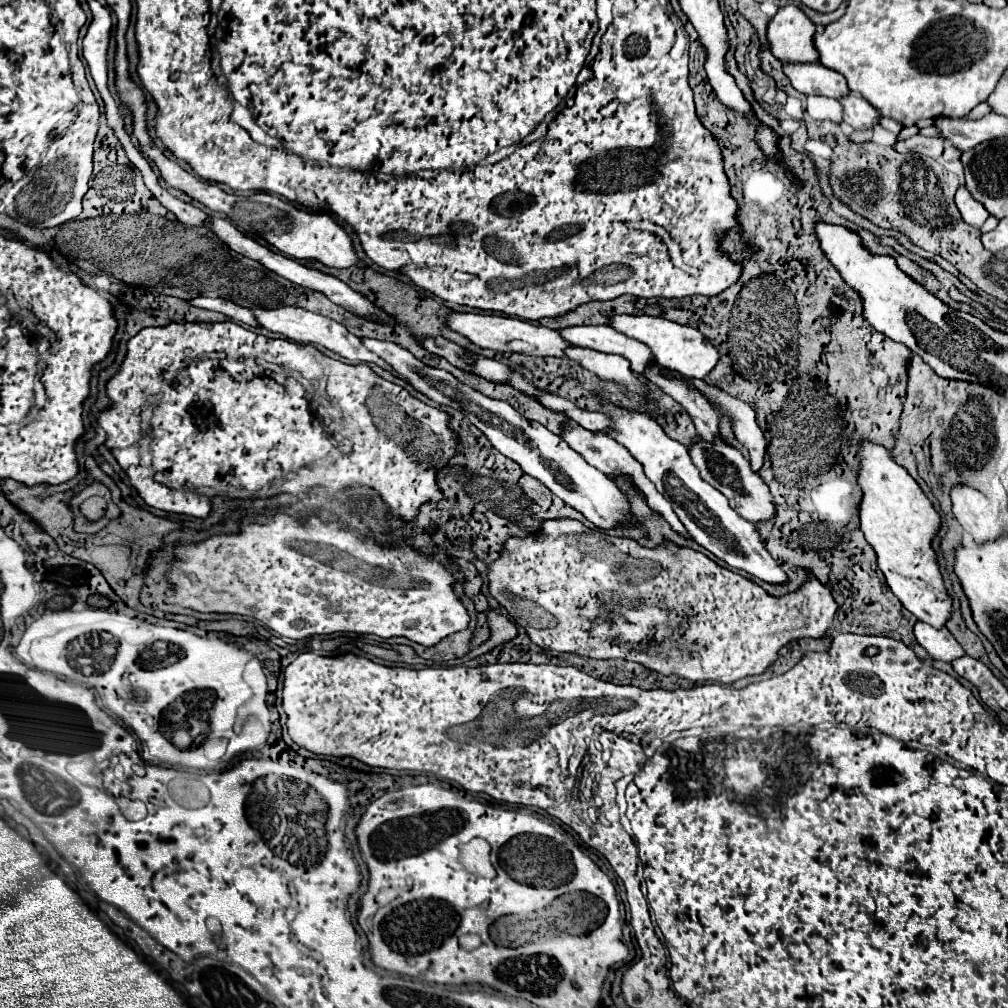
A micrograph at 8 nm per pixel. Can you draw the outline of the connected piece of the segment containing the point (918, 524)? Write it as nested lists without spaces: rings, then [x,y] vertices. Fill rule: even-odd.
[[[864,442],[860,446],[862,468],[858,484],[864,492],[860,504],[860,528],[878,554],[878,566],[884,572],[890,590],[918,620],[944,628],[952,616],[952,598],[946,592],[932,540],[942,526],[940,514],[916,480],[900,468],[884,446]]]

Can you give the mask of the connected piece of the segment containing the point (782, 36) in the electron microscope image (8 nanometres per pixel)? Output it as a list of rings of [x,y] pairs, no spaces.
[[[782,6],[766,28],[768,48],[780,62],[818,62],[814,48],[816,26],[796,6]]]

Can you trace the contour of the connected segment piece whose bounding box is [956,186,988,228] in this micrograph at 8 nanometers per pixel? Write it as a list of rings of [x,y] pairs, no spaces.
[[[964,186],[958,188],[958,192],[956,192],[956,206],[958,206],[960,214],[962,214],[962,220],[968,222],[970,226],[980,228],[988,218],[988,212],[984,210],[984,206],[980,202],[976,202],[972,198],[972,194],[968,194],[968,190]]]

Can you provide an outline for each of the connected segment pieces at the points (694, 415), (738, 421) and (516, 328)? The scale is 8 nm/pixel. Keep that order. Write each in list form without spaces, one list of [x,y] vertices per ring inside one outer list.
[[[650,366],[646,376],[648,376],[650,382],[660,386],[668,396],[672,396],[676,402],[680,402],[686,408],[688,416],[696,424],[698,434],[706,442],[714,442],[716,438],[724,440],[722,434],[720,434],[720,414],[710,406],[710,402],[700,392],[690,388],[680,378],[666,378],[662,374],[662,370],[656,368],[656,366]]]
[[[692,380],[696,384],[696,388],[708,396],[708,400],[718,408],[728,412],[734,418],[734,434],[736,440],[742,442],[748,450],[750,450],[750,464],[752,470],[758,472],[764,466],[764,456],[766,456],[766,440],[764,434],[760,430],[760,426],[756,424],[756,414],[752,412],[752,408],[738,400],[732,398],[730,394],[724,394],[722,390],[718,390],[716,386],[710,386],[702,380]]]
[[[452,312],[448,316],[448,326],[454,332],[464,334],[468,340],[472,340],[480,348],[490,348],[496,352],[518,352],[518,354],[530,354],[530,356],[556,356],[564,358],[564,350],[572,344],[564,342],[556,330],[534,326],[526,320],[502,316],[502,314],[466,314],[466,312]]]

